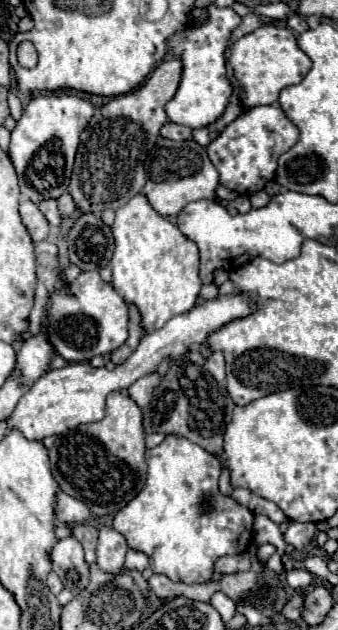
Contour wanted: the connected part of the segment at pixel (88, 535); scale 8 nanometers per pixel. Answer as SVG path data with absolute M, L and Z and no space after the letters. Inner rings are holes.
M84 523L84 525L76 525L72 535L82 543L84 547L84 557L86 563L94 563L96 561L96 541L98 541L98 531L96 527Z

